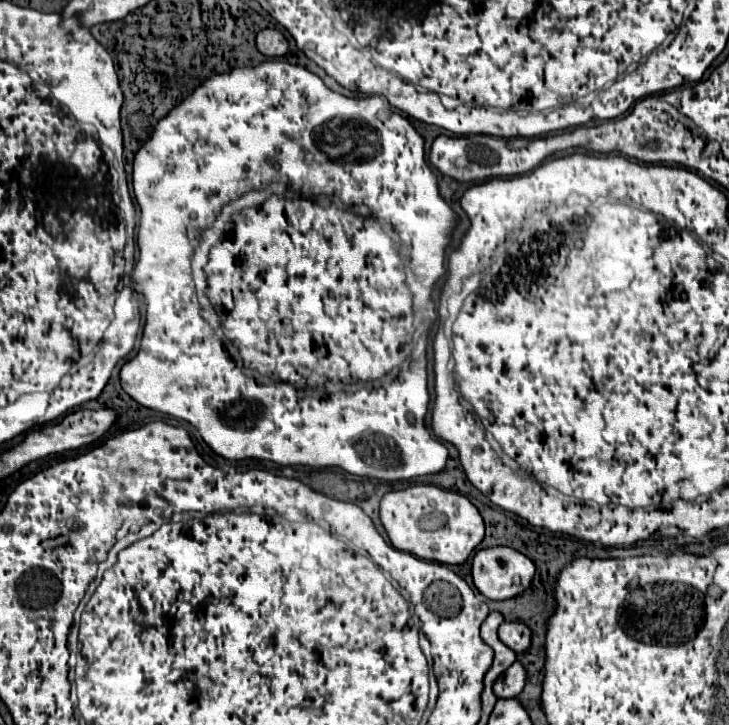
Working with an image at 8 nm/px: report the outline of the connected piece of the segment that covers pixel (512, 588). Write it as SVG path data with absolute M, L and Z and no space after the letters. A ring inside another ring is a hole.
M507 546L483 548L473 556L473 562L471 562L473 584L489 600L507 600L521 594L525 588L529 588L533 574L535 574L535 564L521 552Z

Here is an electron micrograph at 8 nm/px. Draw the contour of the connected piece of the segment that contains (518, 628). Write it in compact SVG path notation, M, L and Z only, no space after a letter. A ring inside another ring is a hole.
M503 622L497 630L499 640L513 652L525 652L531 644L531 630L521 622Z

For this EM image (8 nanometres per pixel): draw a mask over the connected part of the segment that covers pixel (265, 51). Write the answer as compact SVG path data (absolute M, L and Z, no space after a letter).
M265 28L257 32L257 50L267 58L279 58L287 52L287 40L279 30Z

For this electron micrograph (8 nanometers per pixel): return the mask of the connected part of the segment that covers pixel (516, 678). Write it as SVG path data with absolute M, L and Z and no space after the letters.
M515 662L507 668L499 680L493 684L493 692L497 698L515 698L525 686L525 668L521 662Z

